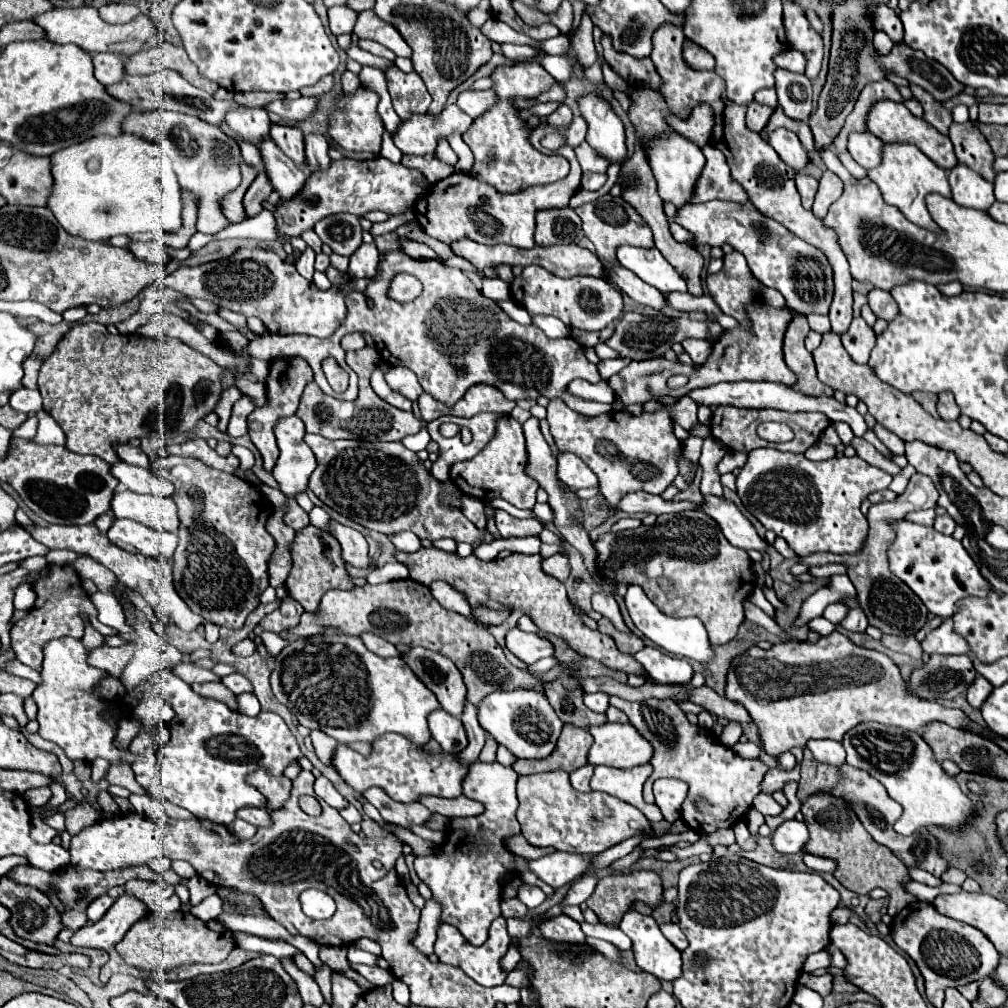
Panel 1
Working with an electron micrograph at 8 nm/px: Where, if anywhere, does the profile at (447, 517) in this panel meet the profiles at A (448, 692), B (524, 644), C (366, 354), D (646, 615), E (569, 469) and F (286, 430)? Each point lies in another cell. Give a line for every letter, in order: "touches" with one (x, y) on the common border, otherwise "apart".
A: apart
B: apart
C: touches (352, 439)
D: apart
E: apart
F: touches (313, 454)

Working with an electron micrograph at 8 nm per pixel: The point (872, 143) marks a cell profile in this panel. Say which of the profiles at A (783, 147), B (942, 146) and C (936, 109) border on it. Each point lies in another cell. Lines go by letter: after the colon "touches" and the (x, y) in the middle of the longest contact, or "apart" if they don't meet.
A: apart
B: touches (876, 136)
C: apart

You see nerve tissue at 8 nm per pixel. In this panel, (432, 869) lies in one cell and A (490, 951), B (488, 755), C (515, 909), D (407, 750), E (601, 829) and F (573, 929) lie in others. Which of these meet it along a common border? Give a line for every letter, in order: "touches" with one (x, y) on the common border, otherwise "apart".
A: touches (465, 937)
B: touches (488, 762)
C: touches (500, 907)
D: touches (463, 779)
E: touches (517, 807)
F: apart

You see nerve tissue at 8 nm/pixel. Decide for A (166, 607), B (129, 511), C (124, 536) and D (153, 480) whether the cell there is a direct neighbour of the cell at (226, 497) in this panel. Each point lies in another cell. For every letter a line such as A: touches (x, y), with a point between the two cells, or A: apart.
A: touches (182, 598)
B: touches (177, 514)
C: touches (175, 549)
D: touches (167, 480)

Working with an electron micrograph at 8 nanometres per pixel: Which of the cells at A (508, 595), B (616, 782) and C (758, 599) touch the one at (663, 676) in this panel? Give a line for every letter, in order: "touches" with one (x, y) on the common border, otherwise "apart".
A: touches (639, 663)
B: apart
C: apart

